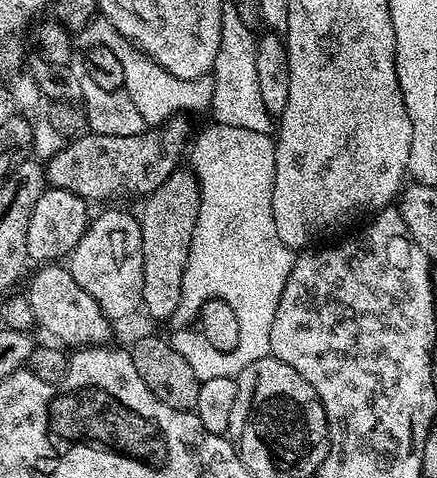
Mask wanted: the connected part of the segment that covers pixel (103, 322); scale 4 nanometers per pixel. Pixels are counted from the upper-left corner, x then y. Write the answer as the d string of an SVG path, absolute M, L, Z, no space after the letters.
M43 265L31 279L31 284L25 288L29 305L33 305L33 317L36 324L44 327L52 340L58 341L64 348L76 349L82 347L98 348L107 345L111 339L112 320L106 313L73 281L70 270L63 265Z

